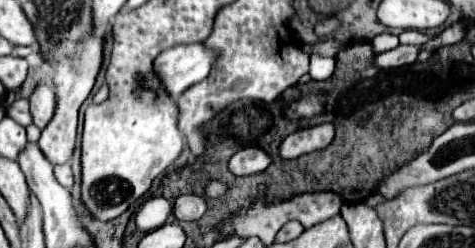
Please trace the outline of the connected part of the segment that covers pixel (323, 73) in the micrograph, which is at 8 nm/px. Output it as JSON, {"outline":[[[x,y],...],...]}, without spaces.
{"outline":[[[311,55],[311,69],[309,75],[317,81],[321,79],[329,79],[335,71],[335,59],[333,57],[319,57],[319,55]]]}

